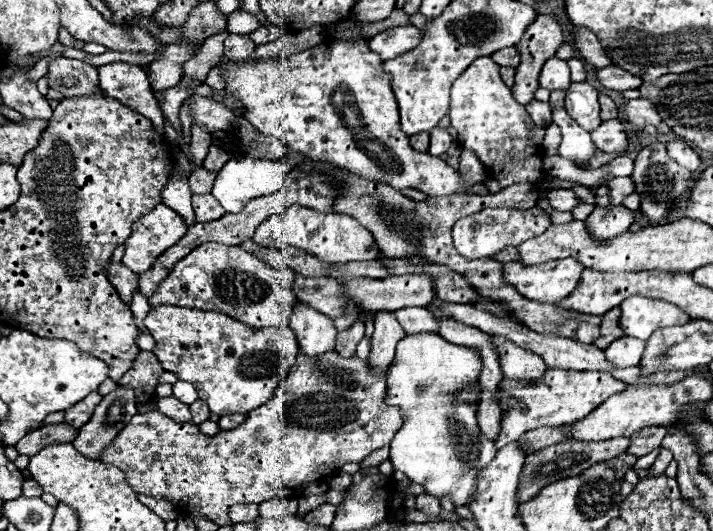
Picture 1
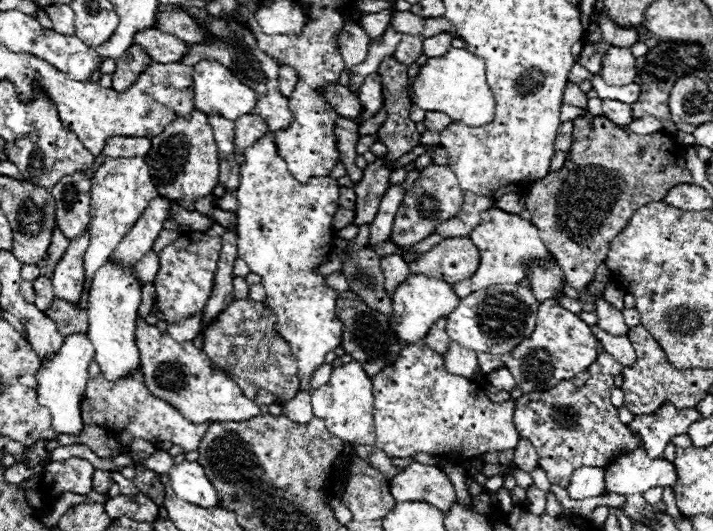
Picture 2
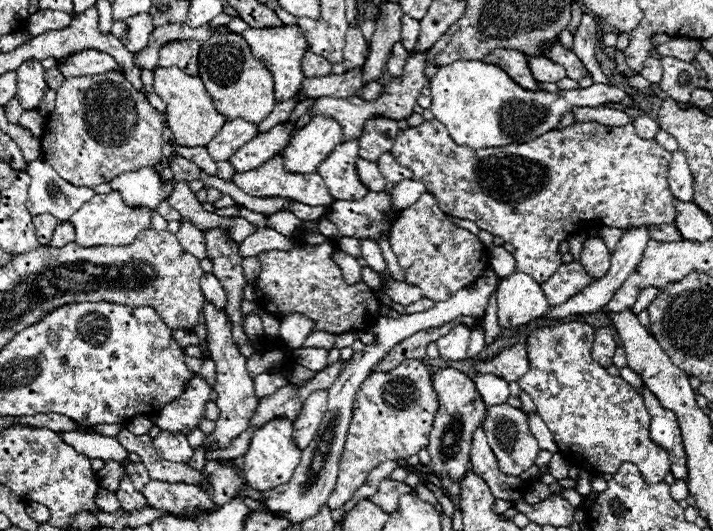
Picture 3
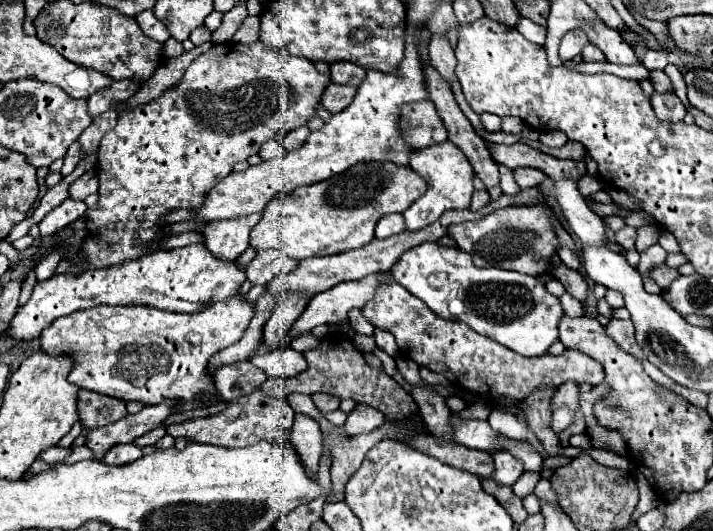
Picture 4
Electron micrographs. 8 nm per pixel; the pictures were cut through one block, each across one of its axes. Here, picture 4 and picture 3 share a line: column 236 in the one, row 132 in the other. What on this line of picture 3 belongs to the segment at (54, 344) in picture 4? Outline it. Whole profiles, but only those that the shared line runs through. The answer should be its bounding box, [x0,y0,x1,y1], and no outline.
[282,116,344,174]

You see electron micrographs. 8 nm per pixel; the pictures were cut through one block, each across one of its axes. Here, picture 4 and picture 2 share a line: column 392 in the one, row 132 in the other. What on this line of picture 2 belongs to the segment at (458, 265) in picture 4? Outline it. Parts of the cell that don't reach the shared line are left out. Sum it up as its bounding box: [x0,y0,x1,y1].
[236,130,344,392]

